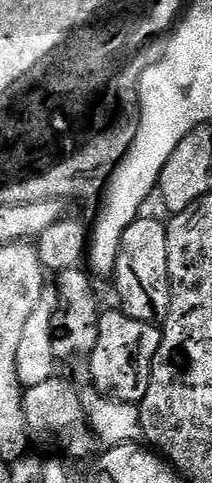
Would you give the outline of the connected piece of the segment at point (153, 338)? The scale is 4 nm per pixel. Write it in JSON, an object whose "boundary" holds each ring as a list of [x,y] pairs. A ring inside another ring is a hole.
{"boundary":[[[120,310],[102,311],[97,322],[95,350],[87,357],[89,372],[93,375],[92,387],[107,399],[140,405],[147,394],[151,366],[161,345],[161,333],[162,329],[156,323],[136,320]]]}

